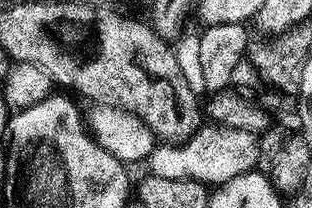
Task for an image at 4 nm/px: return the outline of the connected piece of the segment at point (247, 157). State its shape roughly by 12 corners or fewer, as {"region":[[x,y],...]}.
{"region":[[202,126],[147,171],[219,186],[261,163],[257,133]]}

